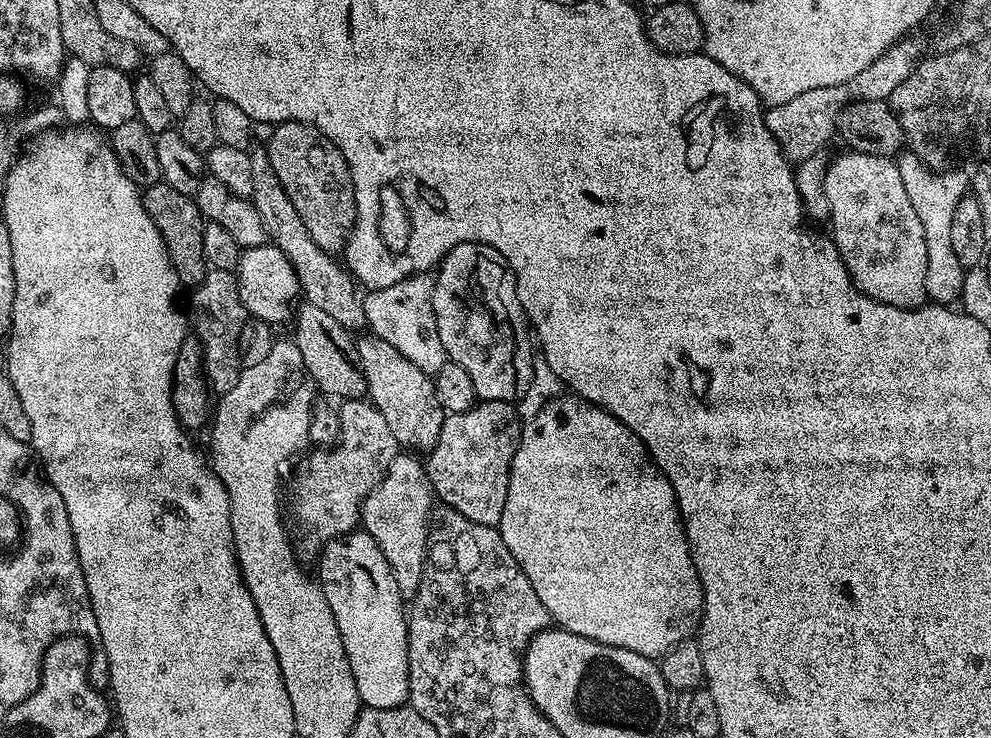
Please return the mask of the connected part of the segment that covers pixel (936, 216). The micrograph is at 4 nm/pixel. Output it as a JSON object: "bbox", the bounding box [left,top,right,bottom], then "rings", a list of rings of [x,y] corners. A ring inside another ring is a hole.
{"bbox":[898,150,969,305],"rings":[[[910,150],[899,157],[898,163],[902,174],[902,186],[906,186],[906,194],[918,214],[918,219],[922,222],[922,234],[926,234],[928,300],[934,304],[955,305],[961,299],[966,269],[955,257],[954,249],[950,244],[950,224],[954,219],[954,210],[959,200],[969,193],[969,173],[937,170],[922,162],[922,158],[918,158]]]}

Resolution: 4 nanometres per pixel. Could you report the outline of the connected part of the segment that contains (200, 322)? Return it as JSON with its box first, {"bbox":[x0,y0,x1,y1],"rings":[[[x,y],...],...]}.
{"bbox":[190,267,250,394],"rings":[[[209,267],[202,282],[195,285],[191,292],[190,328],[204,347],[204,373],[208,379],[208,387],[213,393],[223,394],[238,383],[242,371],[238,334],[242,334],[242,326],[249,319],[250,313],[240,297],[240,283],[235,271],[227,272]]]}

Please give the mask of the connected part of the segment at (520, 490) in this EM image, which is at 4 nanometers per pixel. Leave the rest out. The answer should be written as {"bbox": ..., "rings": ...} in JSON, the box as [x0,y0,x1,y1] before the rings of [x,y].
{"bbox":[498,394,704,658],"rings":[[[561,394],[557,396],[556,399],[548,401],[542,410],[538,410],[538,414],[533,420],[527,421],[527,423],[521,427],[520,445],[516,448],[514,462],[510,466],[510,482],[506,490],[506,506],[502,510],[502,518],[500,519],[498,527],[502,534],[502,542],[506,542],[506,550],[510,550],[510,554],[514,554],[514,562],[518,562],[518,566],[526,574],[526,578],[530,578],[530,586],[534,586],[534,594],[538,594],[538,599],[541,600],[542,606],[546,606],[549,617],[551,617],[559,627],[565,628],[567,632],[573,632],[582,638],[590,638],[594,642],[602,642],[606,646],[618,646],[626,650],[634,650],[634,654],[642,654],[649,658],[664,656],[666,650],[670,650],[670,646],[678,646],[678,642],[691,640],[697,635],[700,620],[704,617],[704,591],[700,585],[698,570],[694,566],[692,555],[688,549],[688,539],[684,533],[684,521],[680,518],[680,507],[676,501],[674,486],[670,486],[670,482],[661,474],[659,466],[656,465],[651,456],[648,455],[648,447],[645,446],[621,420],[614,418],[609,412],[602,410],[598,405],[592,404],[589,400],[583,400],[581,396],[575,394]]]}

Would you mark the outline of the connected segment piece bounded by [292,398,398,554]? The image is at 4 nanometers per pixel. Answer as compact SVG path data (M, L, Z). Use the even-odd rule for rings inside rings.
M367 399L343 401L338 411L340 439L333 447L309 451L303 457L304 465L297 470L296 481L292 484L292 516L296 519L296 532L300 535L298 548L301 553L319 553L325 544L329 544L334 538L345 536L360 524L360 507L366 497L383 482L390 462L394 462L398 455L398 445L394 434L390 434L390 426L386 426L386 418L382 418L379 410Z

